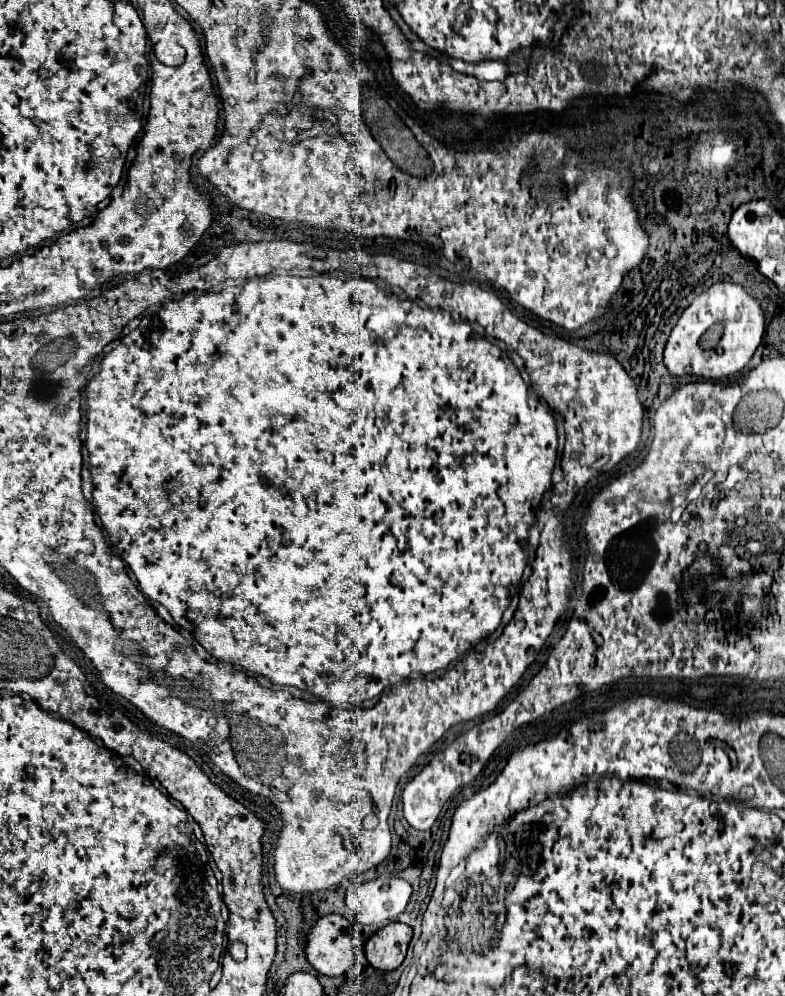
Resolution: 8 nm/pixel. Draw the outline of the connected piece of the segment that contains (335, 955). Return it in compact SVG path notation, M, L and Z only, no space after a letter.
M324 915L310 931L306 957L310 965L326 977L344 975L354 965L354 927L342 915Z

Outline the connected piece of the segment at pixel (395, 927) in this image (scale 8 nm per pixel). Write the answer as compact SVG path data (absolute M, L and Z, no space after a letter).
M390 923L368 939L366 959L374 969L394 971L402 965L410 939L412 939L412 929L408 925Z

